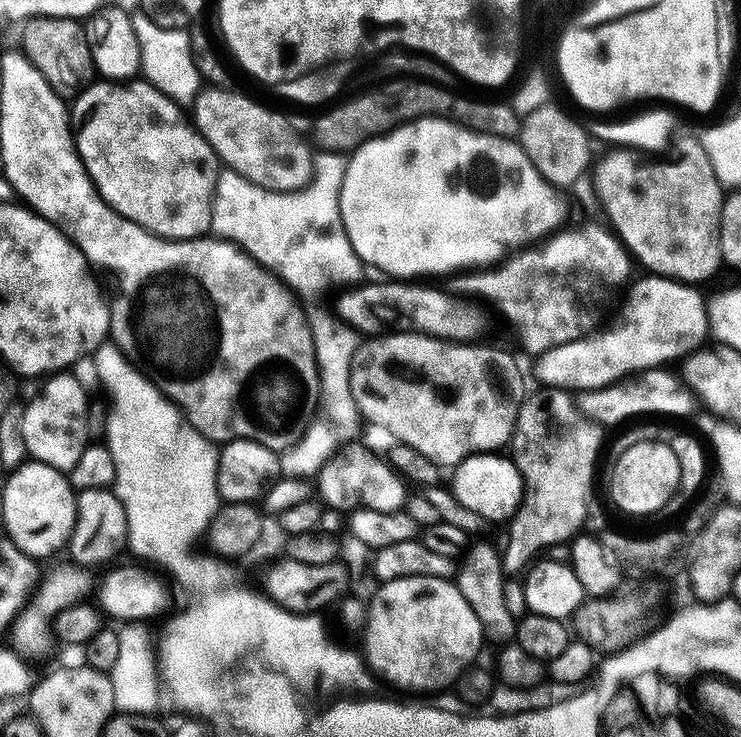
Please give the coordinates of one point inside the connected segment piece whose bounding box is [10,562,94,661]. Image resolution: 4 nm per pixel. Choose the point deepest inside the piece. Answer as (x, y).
(32, 631)

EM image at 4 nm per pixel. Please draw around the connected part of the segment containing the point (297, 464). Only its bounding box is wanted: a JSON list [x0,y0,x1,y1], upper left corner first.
[280,308,362,480]

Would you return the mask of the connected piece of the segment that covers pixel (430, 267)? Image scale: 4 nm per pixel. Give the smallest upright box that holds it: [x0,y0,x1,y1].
[340,118,564,278]

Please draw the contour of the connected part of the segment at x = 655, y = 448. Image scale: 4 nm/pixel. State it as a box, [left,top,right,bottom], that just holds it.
[608,442,678,516]

